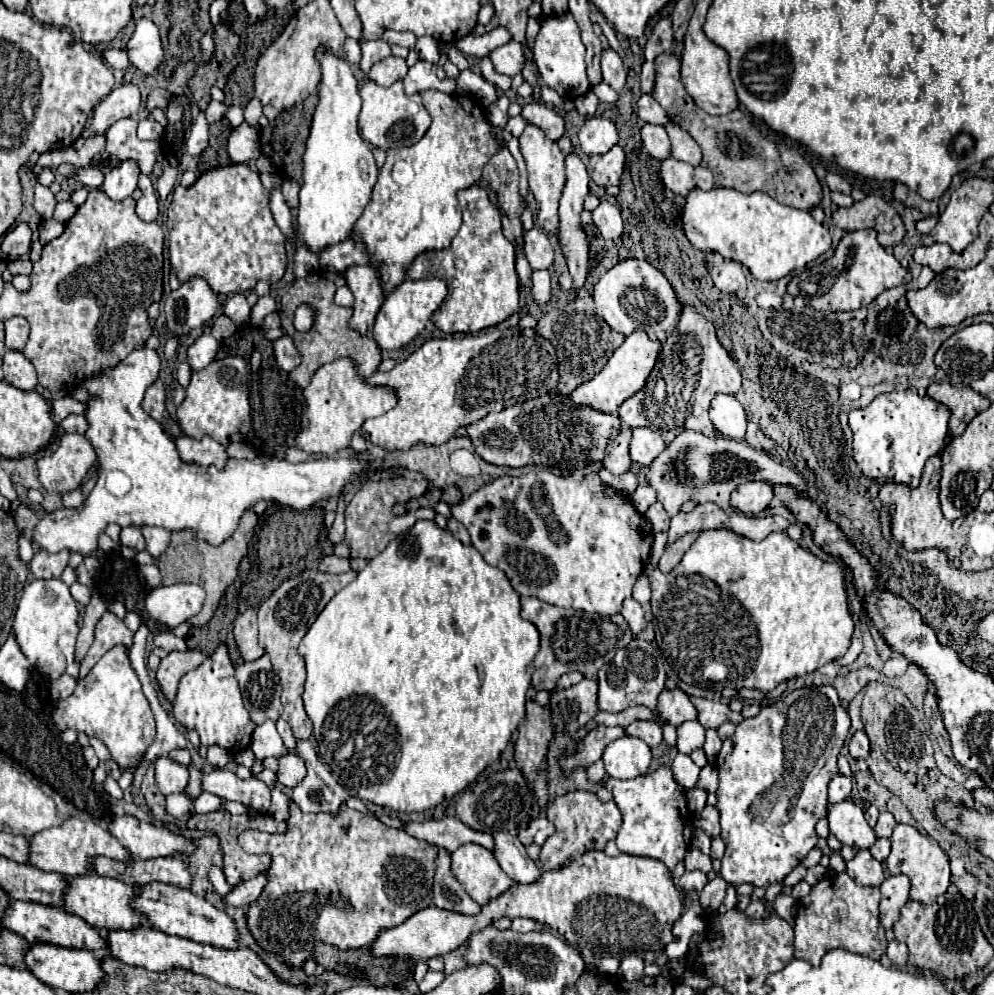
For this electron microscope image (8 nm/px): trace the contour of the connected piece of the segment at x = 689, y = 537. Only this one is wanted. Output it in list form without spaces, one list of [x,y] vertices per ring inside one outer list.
[[[697,532],[685,534],[685,536],[679,538],[675,544],[667,546],[667,548],[665,548],[665,554],[663,554],[661,560],[659,560],[659,570],[661,570],[663,574],[669,574],[669,572],[681,562],[681,556],[685,554],[685,550],[689,548],[689,544],[691,544],[695,538],[697,538]]]

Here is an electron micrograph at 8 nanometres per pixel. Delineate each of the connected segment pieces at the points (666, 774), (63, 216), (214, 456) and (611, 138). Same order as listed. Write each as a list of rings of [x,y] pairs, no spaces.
[[[661,766],[645,776],[633,780],[605,780],[605,788],[611,790],[615,804],[623,812],[623,826],[617,834],[617,846],[631,856],[645,856],[663,862],[669,870],[685,858],[685,852],[693,836],[693,814],[687,810],[685,790],[671,774],[669,766]]]
[[[67,200],[67,202],[57,202],[55,212],[53,212],[53,220],[57,220],[57,222],[67,222],[75,212],[77,212],[77,206],[73,206],[69,200]]]
[[[179,436],[175,438],[179,456],[183,462],[191,462],[191,464],[201,464],[201,466],[209,466],[215,464],[217,468],[225,466],[227,454],[225,454],[225,446],[217,444],[213,438],[205,436],[203,440],[193,440],[189,436]]]
[[[601,116],[589,118],[579,130],[581,150],[587,156],[609,152],[609,148],[613,148],[617,144],[617,138],[619,136],[617,136],[615,124],[607,118],[601,118]]]

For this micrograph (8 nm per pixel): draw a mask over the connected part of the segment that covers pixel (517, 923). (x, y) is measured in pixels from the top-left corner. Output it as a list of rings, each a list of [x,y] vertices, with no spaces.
[[[515,918],[511,928],[517,932],[531,932],[531,930],[539,930],[541,924],[537,920],[531,920],[531,918]]]

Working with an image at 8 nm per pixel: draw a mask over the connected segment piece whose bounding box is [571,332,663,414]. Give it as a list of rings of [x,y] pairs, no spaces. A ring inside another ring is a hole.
[[[633,332],[615,350],[615,354],[605,364],[605,368],[593,380],[589,380],[589,384],[581,384],[581,388],[577,388],[577,392],[571,394],[571,400],[577,402],[577,404],[585,404],[585,406],[597,408],[601,412],[617,414],[617,408],[627,398],[631,398],[635,392],[639,392],[645,386],[645,380],[649,378],[651,370],[655,368],[655,362],[657,362],[657,356],[659,356],[661,348],[663,348],[663,342],[651,340],[647,336],[647,332]]]

